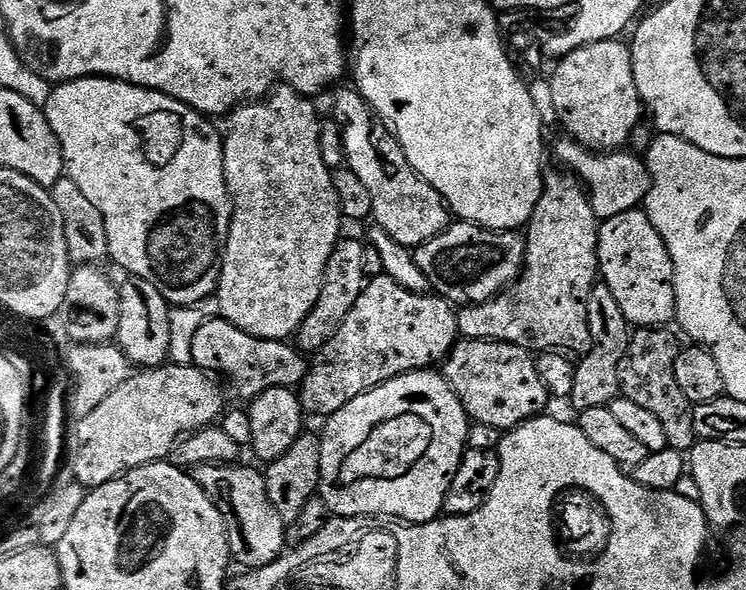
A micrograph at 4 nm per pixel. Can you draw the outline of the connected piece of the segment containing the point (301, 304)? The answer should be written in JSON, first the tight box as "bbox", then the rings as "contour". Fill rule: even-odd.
{"bbox":[214,87,342,341],"contour":[[[277,87],[267,98],[261,98],[232,109],[226,120],[228,133],[225,131],[222,136],[224,142],[224,173],[228,183],[228,193],[232,199],[232,221],[228,231],[228,241],[224,247],[224,261],[220,267],[220,286],[216,289],[214,296],[218,301],[219,315],[223,319],[229,320],[238,330],[263,340],[287,341],[289,338],[295,337],[298,326],[302,326],[306,314],[310,314],[310,310],[314,310],[314,302],[318,302],[318,294],[322,294],[326,262],[330,262],[330,254],[334,254],[337,242],[342,239],[342,232],[340,232],[342,213],[338,194],[334,190],[334,182],[332,181],[333,169],[328,168],[326,162],[322,162],[321,121],[316,120],[316,108],[308,101],[311,99],[307,95],[297,92],[294,88],[280,87]]]}

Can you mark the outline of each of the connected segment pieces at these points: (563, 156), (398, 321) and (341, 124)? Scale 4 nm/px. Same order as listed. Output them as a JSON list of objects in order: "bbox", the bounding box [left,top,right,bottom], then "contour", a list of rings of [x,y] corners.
[{"bbox":[556,138,641,222],"contour":[[[571,138],[563,139],[556,144],[556,156],[565,164],[563,167],[579,181],[584,191],[588,193],[588,201],[597,221],[603,222],[614,218],[614,214],[635,212],[641,207],[641,197],[640,200],[636,197],[636,168],[632,165],[634,156],[631,151],[617,150],[601,154],[583,148]]]},{"bbox":[298,274,458,418],"contour":[[[376,274],[373,280],[371,277],[365,283],[358,302],[354,302],[350,314],[346,314],[346,322],[338,326],[338,334],[334,334],[334,338],[330,338],[330,342],[326,342],[326,346],[315,353],[313,360],[316,361],[311,361],[308,373],[300,383],[298,395],[305,413],[309,417],[327,418],[342,410],[346,402],[354,402],[354,398],[369,392],[371,388],[377,388],[407,372],[428,370],[439,365],[458,343],[456,313],[457,309],[441,296],[411,292],[398,286],[394,278],[383,274]]]},{"bbox":[331,87,450,250],"contour":[[[337,87],[332,96],[331,119],[344,136],[344,158],[346,167],[358,174],[362,186],[370,194],[371,219],[375,227],[382,229],[394,242],[415,250],[421,244],[430,242],[450,224],[450,209],[438,190],[431,188],[414,171],[402,154],[402,146],[392,131],[372,115],[371,108],[360,99],[359,92],[351,87]]]}]

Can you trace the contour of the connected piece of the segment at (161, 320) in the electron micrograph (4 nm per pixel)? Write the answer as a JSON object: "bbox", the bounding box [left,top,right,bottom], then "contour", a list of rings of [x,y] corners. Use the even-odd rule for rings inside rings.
{"bbox":[115,276,170,370],"contour":[[[128,276],[125,281],[119,285],[120,313],[115,343],[126,354],[129,365],[140,370],[161,367],[168,360],[170,350],[169,302],[142,278]]]}

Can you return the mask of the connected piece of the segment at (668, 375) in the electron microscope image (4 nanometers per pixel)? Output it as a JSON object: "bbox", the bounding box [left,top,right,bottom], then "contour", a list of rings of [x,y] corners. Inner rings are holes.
{"bbox":[618,328,697,453],"contour":[[[636,328],[629,335],[628,349],[618,366],[620,379],[620,396],[623,399],[650,410],[658,422],[662,422],[662,430],[666,433],[668,447],[676,452],[691,453],[697,439],[694,434],[694,405],[688,401],[686,394],[678,387],[674,378],[674,362],[678,358],[681,345],[676,344],[674,337],[664,328]]]}

